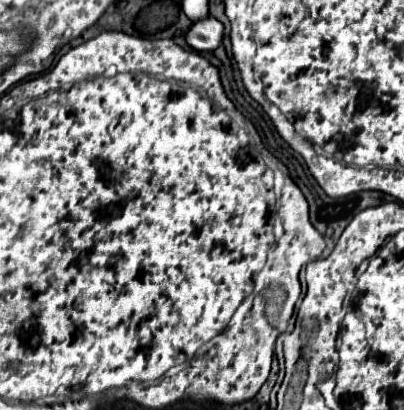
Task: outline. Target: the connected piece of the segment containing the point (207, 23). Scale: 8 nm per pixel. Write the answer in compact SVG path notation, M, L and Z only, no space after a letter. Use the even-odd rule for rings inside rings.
M213 16L195 22L187 32L187 44L199 52L217 50L221 42L223 42L223 24Z

